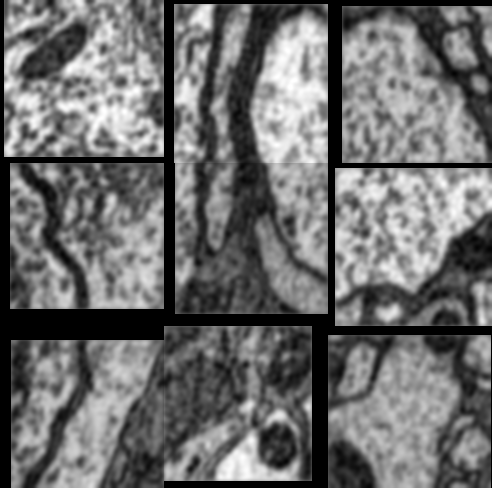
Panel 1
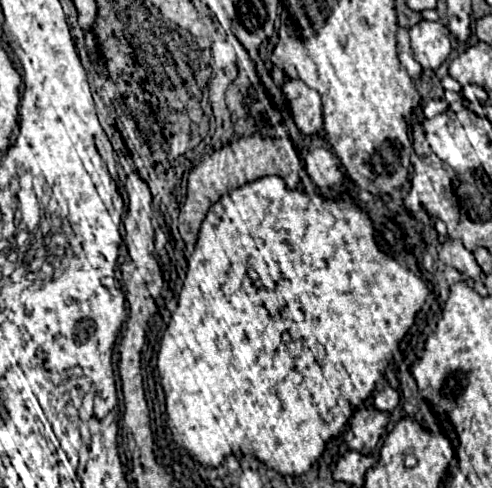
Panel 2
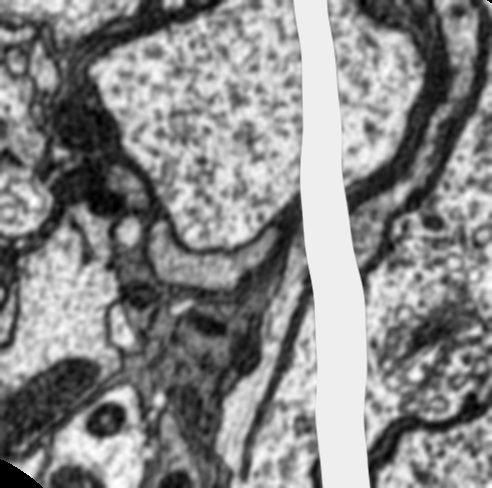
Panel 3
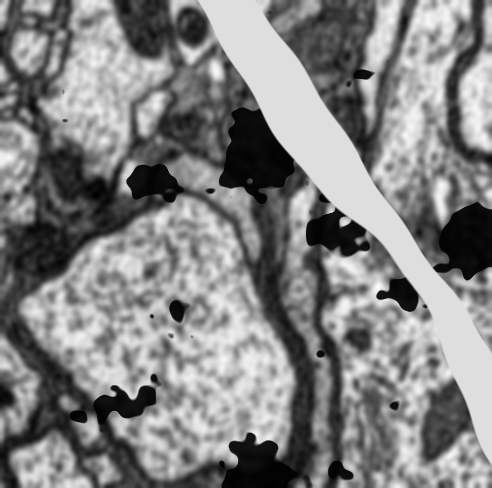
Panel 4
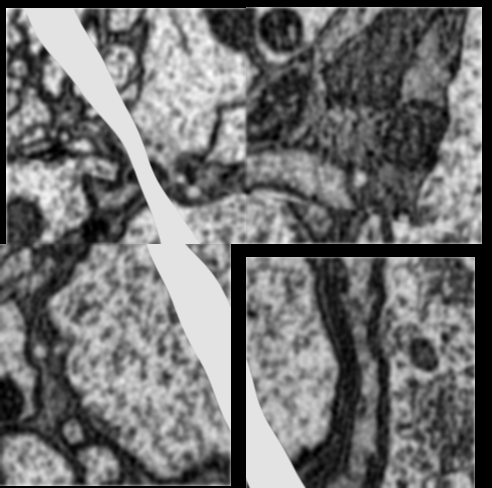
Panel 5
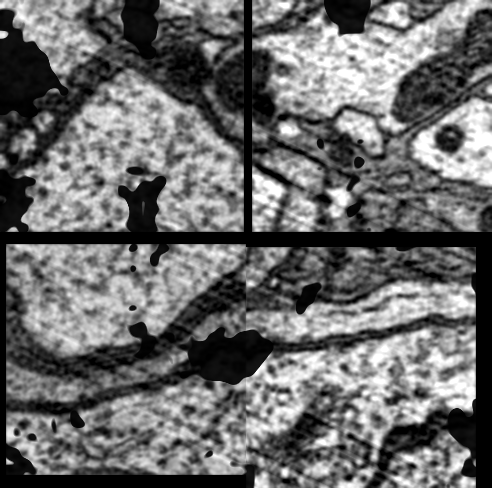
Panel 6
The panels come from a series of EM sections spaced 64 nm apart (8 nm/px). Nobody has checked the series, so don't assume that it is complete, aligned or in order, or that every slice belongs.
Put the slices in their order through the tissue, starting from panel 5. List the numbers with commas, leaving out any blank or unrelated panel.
5, 1, 2, 4, 3, 6

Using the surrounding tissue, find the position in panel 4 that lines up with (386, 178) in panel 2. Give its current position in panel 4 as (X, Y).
(65, 189)

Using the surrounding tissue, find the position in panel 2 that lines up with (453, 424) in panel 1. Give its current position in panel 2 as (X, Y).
(408, 66)

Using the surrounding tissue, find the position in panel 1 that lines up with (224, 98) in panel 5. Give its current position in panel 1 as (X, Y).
(365, 407)

